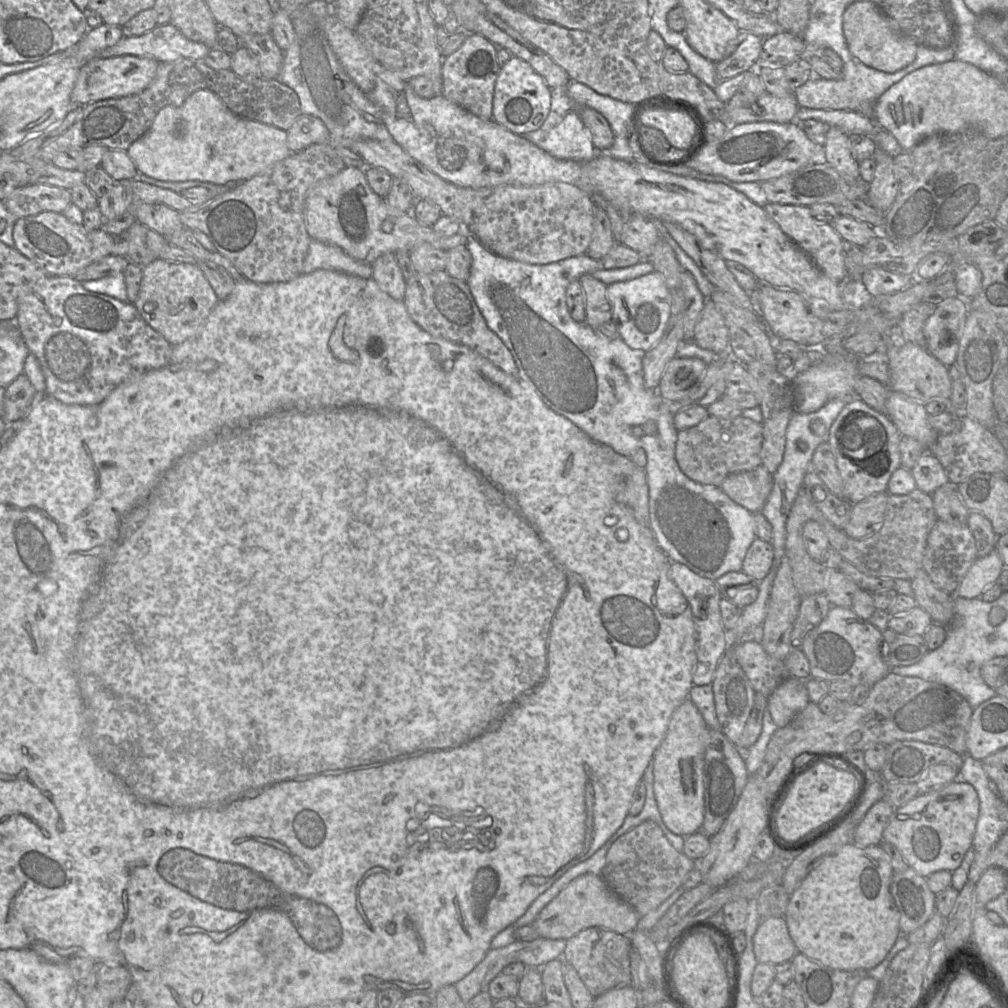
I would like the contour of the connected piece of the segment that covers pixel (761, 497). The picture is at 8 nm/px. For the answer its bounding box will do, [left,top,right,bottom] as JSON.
[720,465,773,513]

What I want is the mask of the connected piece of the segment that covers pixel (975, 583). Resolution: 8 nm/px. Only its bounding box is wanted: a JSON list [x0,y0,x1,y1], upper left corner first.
[953,549,1004,598]

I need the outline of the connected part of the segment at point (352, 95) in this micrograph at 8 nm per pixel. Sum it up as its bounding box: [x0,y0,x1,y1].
[275,6,393,140]

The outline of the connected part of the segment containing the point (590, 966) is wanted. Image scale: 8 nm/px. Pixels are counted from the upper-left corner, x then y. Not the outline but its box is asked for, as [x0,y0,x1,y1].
[561,927,631,998]

